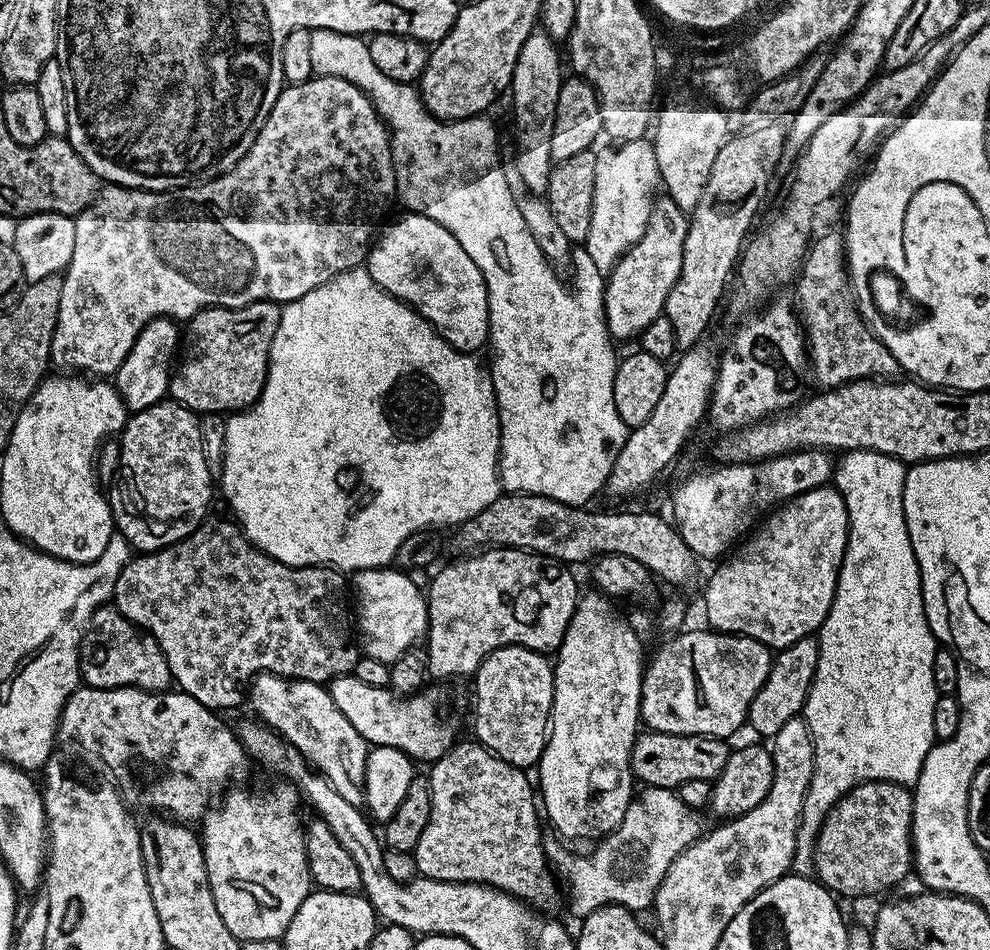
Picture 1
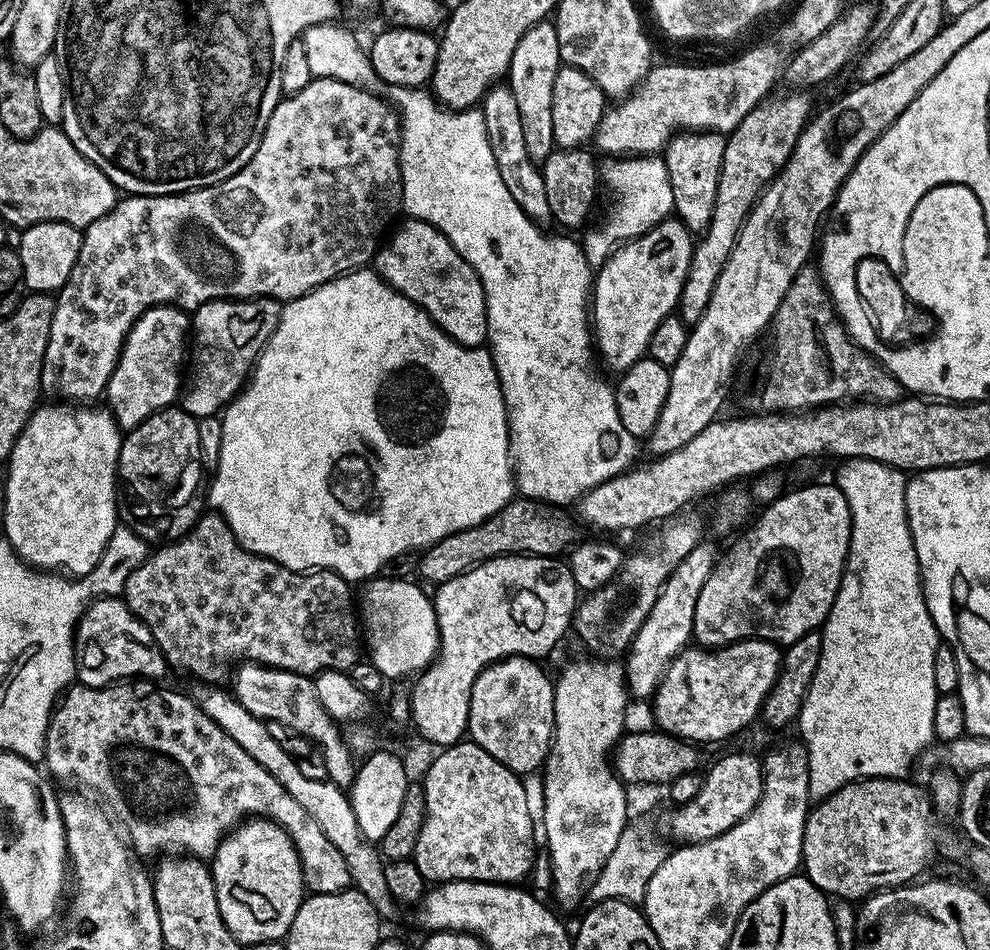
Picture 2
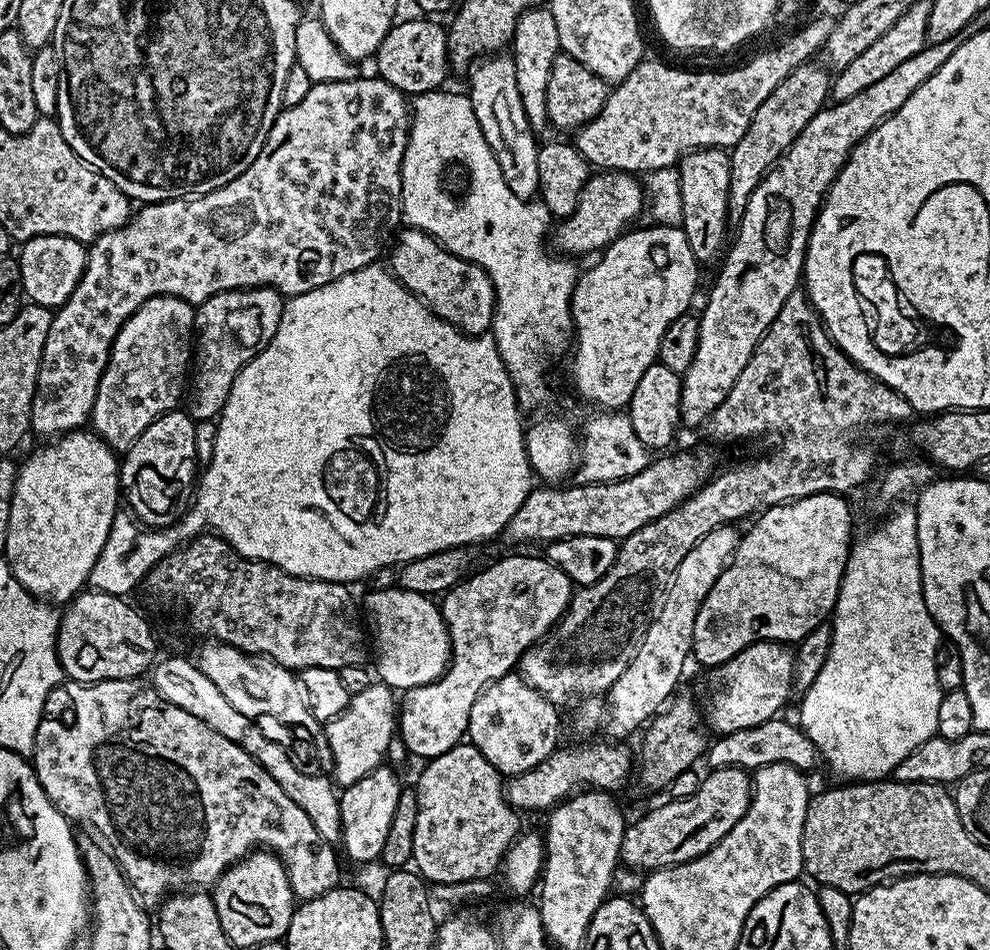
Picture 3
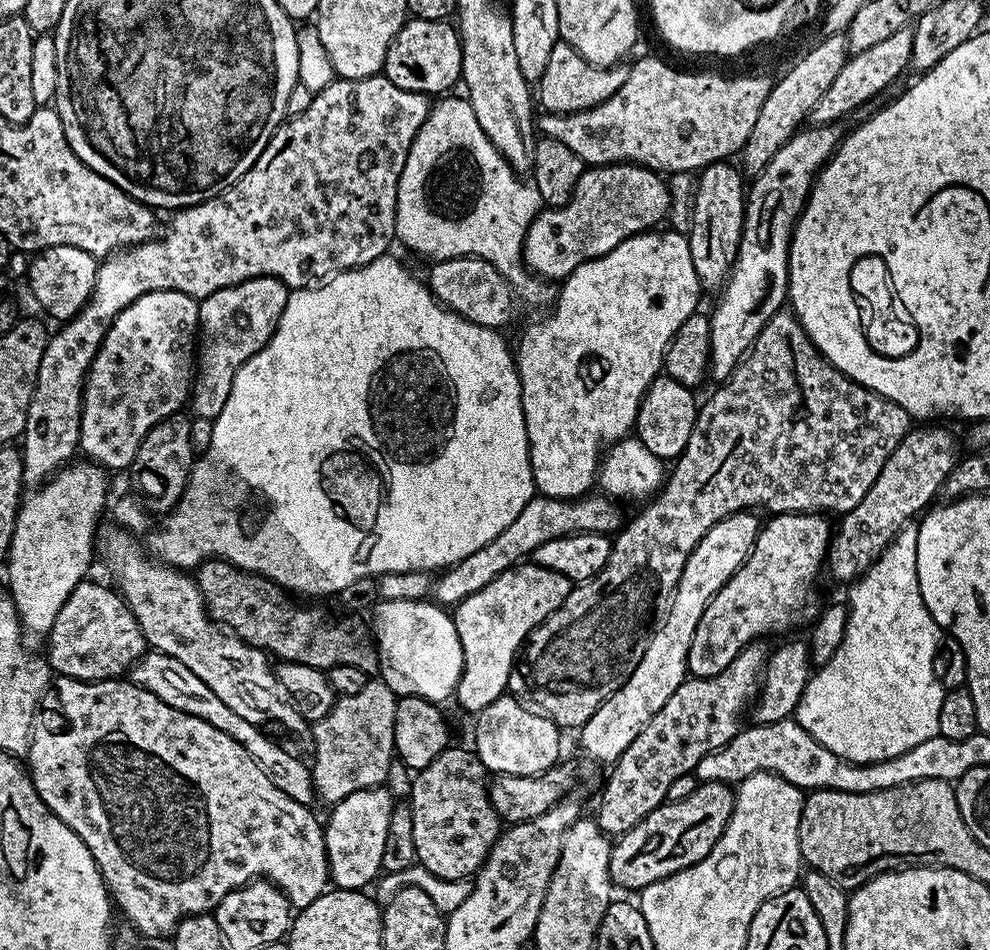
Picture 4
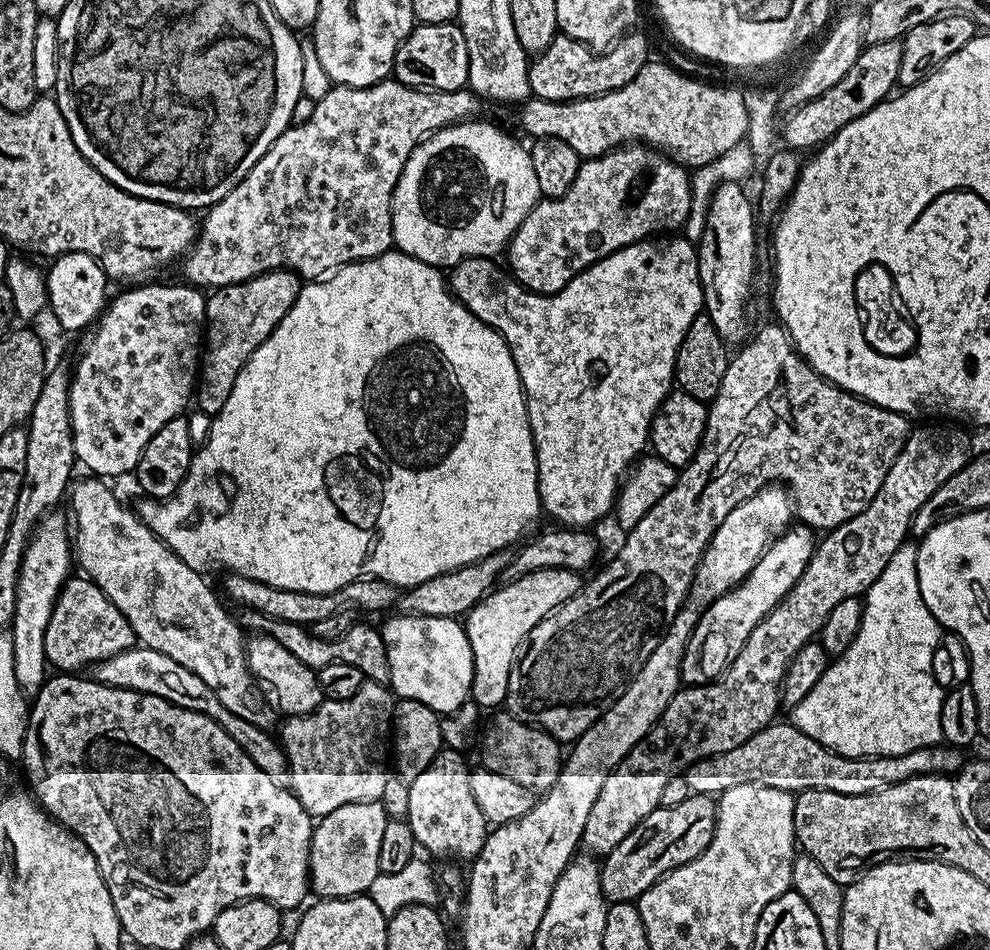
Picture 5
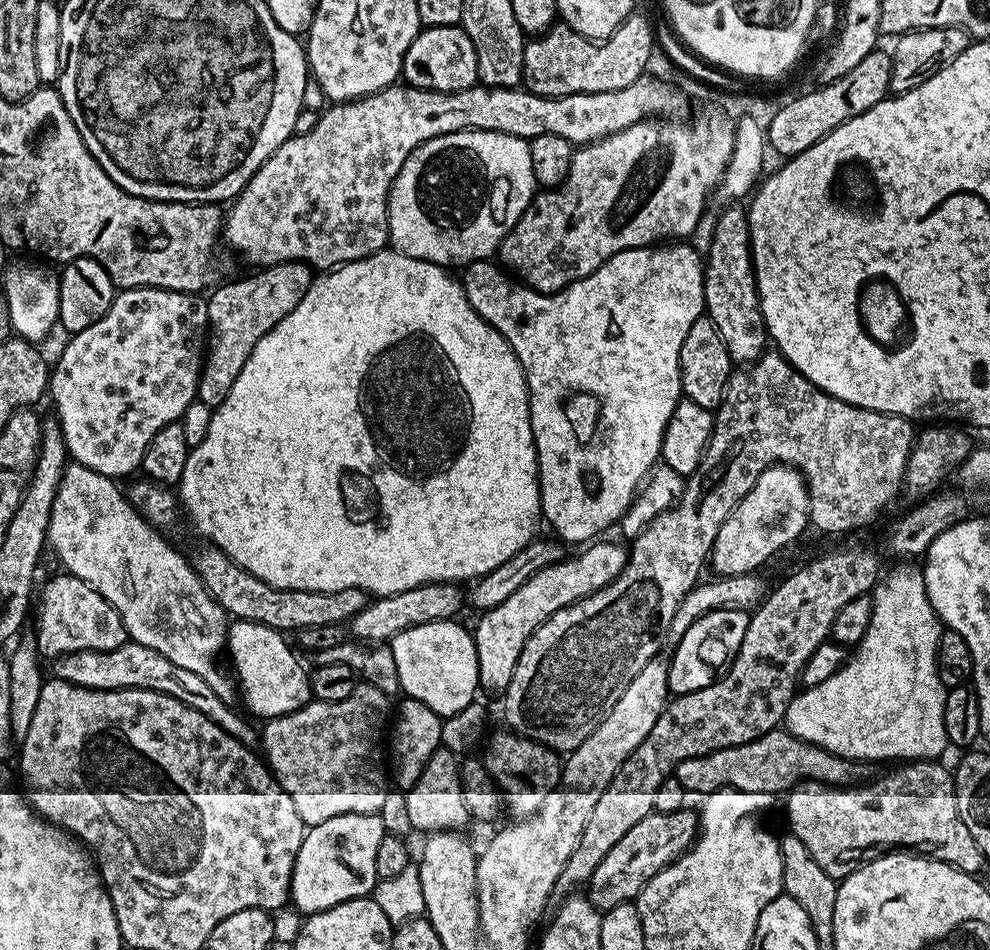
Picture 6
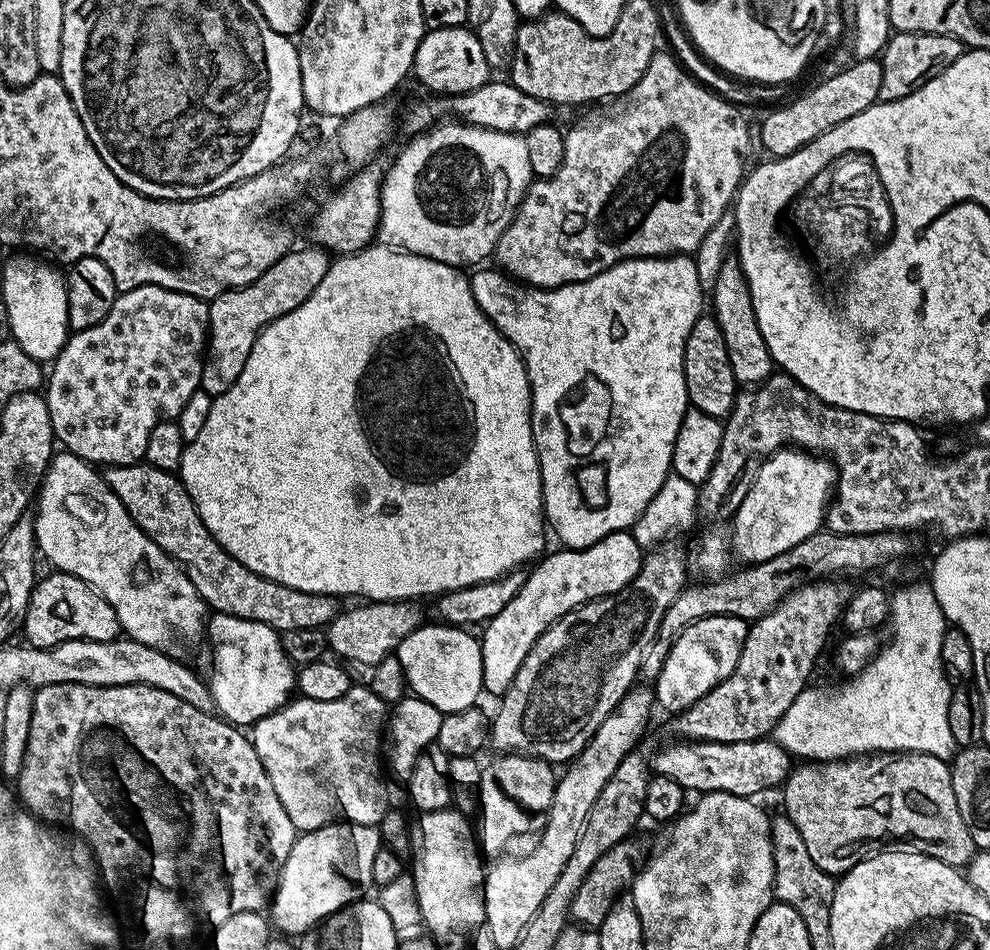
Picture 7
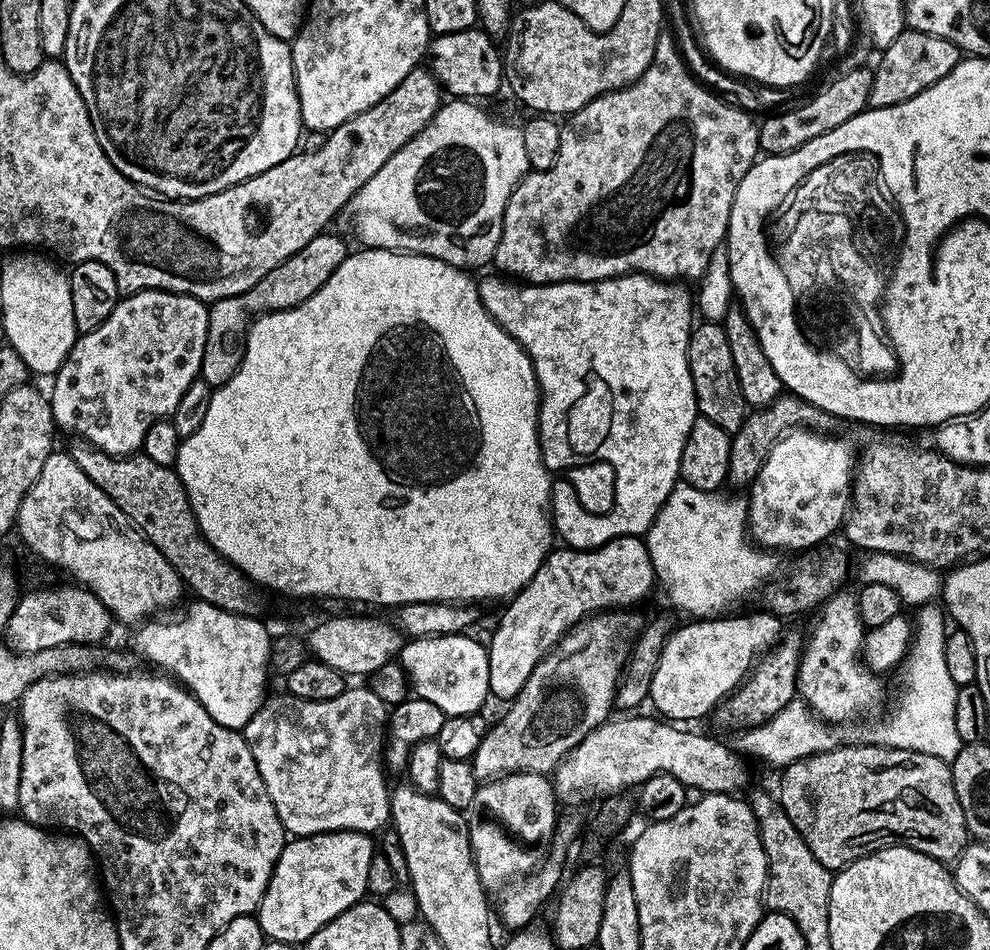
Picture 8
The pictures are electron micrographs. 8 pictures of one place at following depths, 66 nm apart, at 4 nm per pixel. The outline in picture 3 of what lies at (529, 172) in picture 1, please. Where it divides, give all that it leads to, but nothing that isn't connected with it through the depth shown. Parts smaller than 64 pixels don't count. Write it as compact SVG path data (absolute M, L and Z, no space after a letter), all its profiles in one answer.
M551 7L531 8L518 18L512 35L510 55L518 74L518 94L522 94L522 110L526 110L526 118L533 130L547 129L546 86L550 82L550 66L554 66L554 58L561 55L558 26L554 26Z

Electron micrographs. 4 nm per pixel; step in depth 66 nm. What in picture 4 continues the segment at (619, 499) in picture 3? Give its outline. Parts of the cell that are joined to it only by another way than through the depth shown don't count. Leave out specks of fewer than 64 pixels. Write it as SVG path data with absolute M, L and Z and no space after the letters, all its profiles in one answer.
M539 494L533 495L526 506L522 506L522 514L498 534L482 550L474 550L466 558L462 558L452 567L443 569L434 580L434 600L441 606L455 606L461 604L470 594L482 590L482 586L490 586L498 574L506 570L515 568L525 558L531 557L542 542L550 542L550 538L562 538L575 532L602 532L605 534L615 534L622 527L620 520L620 508L615 499L607 495L585 494L577 496L575 500L559 500Z

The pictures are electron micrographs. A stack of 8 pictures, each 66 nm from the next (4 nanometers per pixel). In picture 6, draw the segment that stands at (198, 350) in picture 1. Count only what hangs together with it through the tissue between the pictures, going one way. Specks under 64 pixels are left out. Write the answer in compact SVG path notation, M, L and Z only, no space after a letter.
M301 260L271 264L253 272L256 272L253 276L213 287L207 297L206 355L200 366L196 399L213 409L226 402L226 394L230 394L234 382L238 382L238 374L242 374L246 358L254 354L254 346L258 346L258 342L262 342L262 338L270 334L302 298L306 298L306 290L310 290L314 279L313 268Z

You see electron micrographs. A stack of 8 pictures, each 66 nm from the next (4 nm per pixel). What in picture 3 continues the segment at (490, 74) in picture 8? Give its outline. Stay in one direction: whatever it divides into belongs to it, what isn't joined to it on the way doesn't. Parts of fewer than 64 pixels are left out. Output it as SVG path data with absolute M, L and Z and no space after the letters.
M435 19L404 20L393 23L391 30L382 38L374 57L379 79L385 80L399 92L419 94L435 92L447 76L450 76L448 63L448 34L445 25L435 24Z

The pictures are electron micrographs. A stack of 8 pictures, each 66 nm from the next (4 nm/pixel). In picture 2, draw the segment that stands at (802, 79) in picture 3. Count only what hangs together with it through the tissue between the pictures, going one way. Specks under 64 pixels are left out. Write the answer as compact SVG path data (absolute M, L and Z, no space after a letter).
M796 90L788 94L792 96L776 95L771 95L761 101L756 108L750 111L750 114L747 114L746 118L743 118L742 122L738 123L738 126L732 132L727 133L724 141L724 153L722 154L722 170L718 178L718 194L714 198L714 214L708 229L695 241L692 249L692 261L688 267L686 282L682 286L682 294L678 305L679 316L689 326L697 324L702 318L702 314L710 302L710 296L714 294L714 286L718 282L718 274L722 274L722 270L734 250L736 239L744 225L744 219L748 217L749 210L756 205L756 200L760 197L761 192L771 184L777 172L792 157L792 151L802 134L802 130L813 115L814 107L812 108L812 100L808 97L811 95L807 91Z

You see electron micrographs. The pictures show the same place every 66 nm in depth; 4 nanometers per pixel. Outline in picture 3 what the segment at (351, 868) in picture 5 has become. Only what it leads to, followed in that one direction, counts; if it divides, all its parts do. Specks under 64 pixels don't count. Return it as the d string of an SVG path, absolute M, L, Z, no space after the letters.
M388 766L378 767L339 793L339 843L344 844L345 854L356 864L379 861L382 854L382 842L386 842L386 833L390 831L390 821L394 819L394 809L398 806L398 794L402 787L402 781L391 771L393 769Z

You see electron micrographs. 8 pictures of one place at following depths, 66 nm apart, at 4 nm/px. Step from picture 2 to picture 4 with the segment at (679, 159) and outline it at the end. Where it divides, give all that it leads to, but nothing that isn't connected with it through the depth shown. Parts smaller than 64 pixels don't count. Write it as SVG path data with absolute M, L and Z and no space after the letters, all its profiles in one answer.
M732 162L708 164L694 180L694 195L690 200L692 232L687 233L687 238L690 258L694 258L694 274L698 274L698 282L705 293L716 294L723 289L732 273L732 263L736 260L742 238L746 180L741 169L737 165L736 168Z

